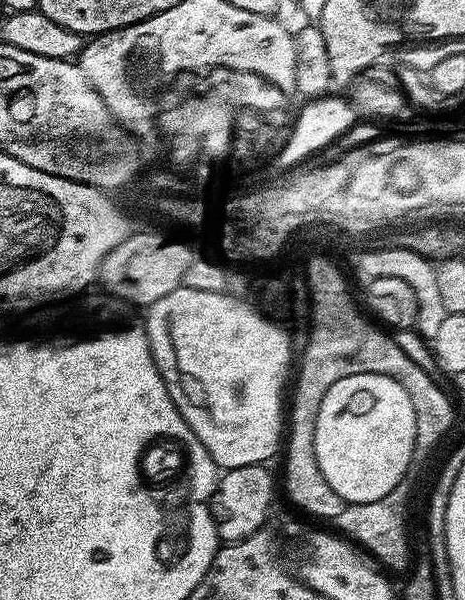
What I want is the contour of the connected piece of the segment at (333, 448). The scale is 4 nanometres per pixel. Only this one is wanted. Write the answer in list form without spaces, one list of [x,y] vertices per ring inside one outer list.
[[[360,373],[347,375],[347,379],[339,379],[339,383],[335,383],[331,391],[327,391],[327,395],[323,395],[323,403],[319,403],[319,415],[315,419],[315,455],[319,459],[319,471],[323,471],[323,479],[327,479],[331,491],[335,491],[335,495],[339,495],[342,502],[358,505],[359,503],[375,503],[386,497],[391,490],[402,484],[401,480],[404,479],[405,472],[408,471],[409,464],[415,456],[415,407],[411,407],[411,399],[407,391],[403,391],[403,387],[399,387],[399,383],[395,383],[395,379],[387,375]]]

